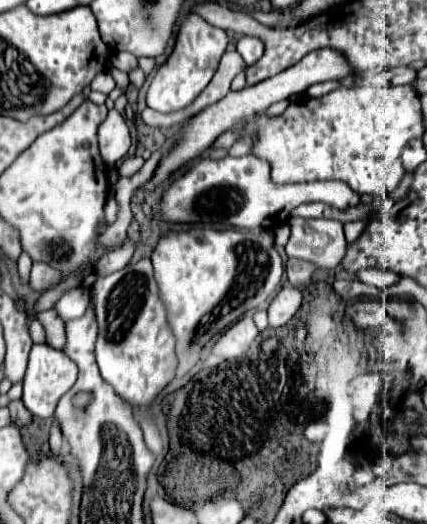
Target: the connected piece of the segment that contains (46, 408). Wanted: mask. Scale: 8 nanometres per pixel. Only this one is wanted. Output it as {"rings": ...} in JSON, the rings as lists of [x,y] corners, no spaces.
{"rings":[[[47,344],[33,346],[29,352],[29,364],[23,378],[23,402],[25,408],[37,418],[51,418],[55,414],[59,398],[75,384],[77,366],[61,350],[55,350]]]}

